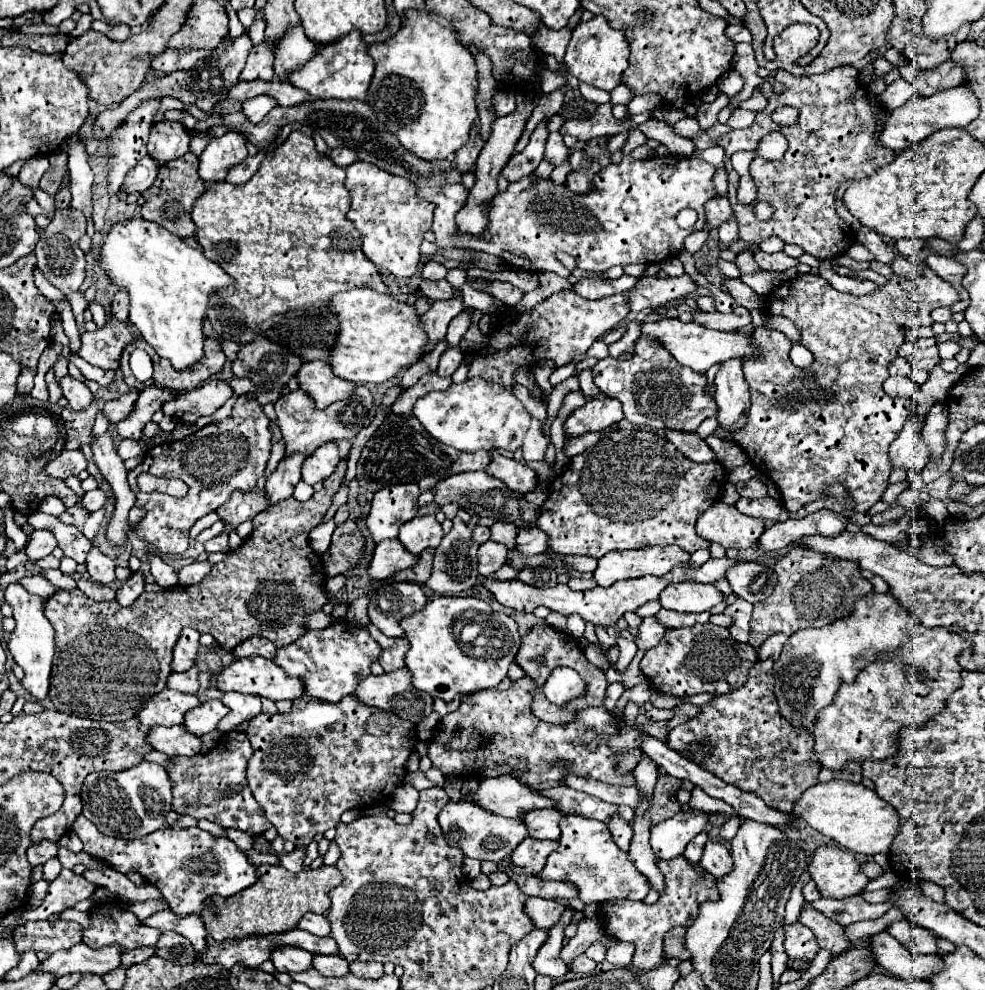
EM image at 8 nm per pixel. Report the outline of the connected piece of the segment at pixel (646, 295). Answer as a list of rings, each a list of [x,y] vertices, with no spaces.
[[[686,273],[680,277],[644,277],[630,291],[630,309],[656,309],[666,301],[680,299],[692,291],[696,291],[696,281]]]

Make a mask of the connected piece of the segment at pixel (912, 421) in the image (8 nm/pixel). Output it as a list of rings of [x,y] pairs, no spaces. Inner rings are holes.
[[[912,411],[904,429],[890,445],[892,465],[902,465],[906,467],[906,471],[916,471],[916,473],[924,469],[930,453],[922,439],[922,427],[924,427],[924,419],[918,417],[916,411]]]

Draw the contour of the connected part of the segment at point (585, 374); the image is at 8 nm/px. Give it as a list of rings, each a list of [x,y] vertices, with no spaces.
[[[590,369],[580,371],[578,377],[580,377],[580,389],[584,391],[584,395],[592,395],[592,397],[598,397],[600,395],[600,391],[596,389],[596,385],[592,381],[592,371]]]

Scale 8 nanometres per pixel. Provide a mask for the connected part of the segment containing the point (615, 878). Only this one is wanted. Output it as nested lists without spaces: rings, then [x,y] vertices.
[[[566,815],[560,823],[560,831],[560,847],[550,853],[540,877],[574,883],[584,903],[604,903],[610,899],[642,901],[648,895],[648,879],[630,863],[628,853],[612,841],[606,823],[580,815]]]

